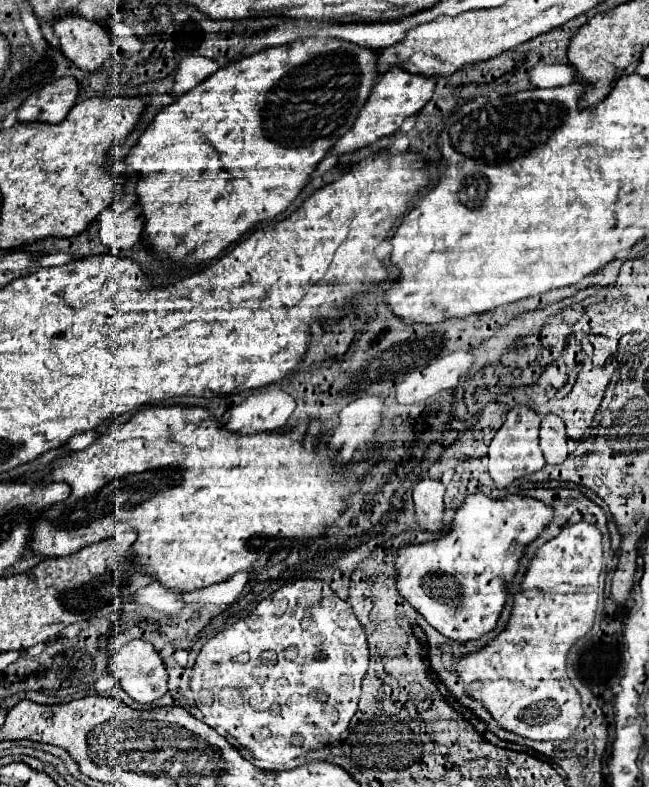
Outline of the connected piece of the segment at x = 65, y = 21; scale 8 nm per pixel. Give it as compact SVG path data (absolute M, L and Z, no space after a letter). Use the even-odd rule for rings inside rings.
M62 15L52 21L52 29L60 39L62 53L80 69L96 71L116 51L110 29L82 15Z

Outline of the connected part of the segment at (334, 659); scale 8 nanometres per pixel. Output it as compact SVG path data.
M305 576L284 584L284 587L280 587L268 599L260 601L258 607L246 619L240 619L230 629L226 629L226 631L218 633L214 639L210 639L202 647L202 651L200 651L198 659L196 659L194 675L190 679L190 689L194 691L194 703L202 711L206 723L212 723L212 721L208 721L208 715L214 715L214 719L220 719L220 721L224 721L228 725L230 735L236 737L240 745L248 747L254 753L256 759L270 761L270 763L288 763L288 761L292 761L292 759L296 759L300 755L306 755L312 749L318 749L322 745L334 743L340 737L340 733L344 733L348 729L350 719L354 717L354 713L358 709L360 685L362 685L362 679L364 679L364 675L368 671L368 663L370 663L370 655L368 655L366 633L364 633L360 621L356 619L356 615L352 613L350 603L340 599L324 581Z

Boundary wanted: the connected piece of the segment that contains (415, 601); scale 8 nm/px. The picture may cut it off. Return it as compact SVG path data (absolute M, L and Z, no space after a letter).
M482 493L468 495L462 507L456 511L448 535L424 545L406 545L398 551L398 591L434 629L452 641L468 643L472 639L480 639L482 635L494 631L496 621L506 605L508 593L504 591L508 589L508 583L514 581L526 547L540 537L540 533L550 525L552 517L552 505L532 497L506 495L502 499L490 499Z

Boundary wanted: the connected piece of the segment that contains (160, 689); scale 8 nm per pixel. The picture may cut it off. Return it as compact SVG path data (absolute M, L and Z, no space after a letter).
M136 639L130 641L128 645L124 645L112 659L108 665L110 673L120 681L122 689L138 703L142 705L150 705L156 699L160 699L166 691L168 691L168 671L166 665L162 661L162 657L158 655L158 651L152 647L152 643Z

